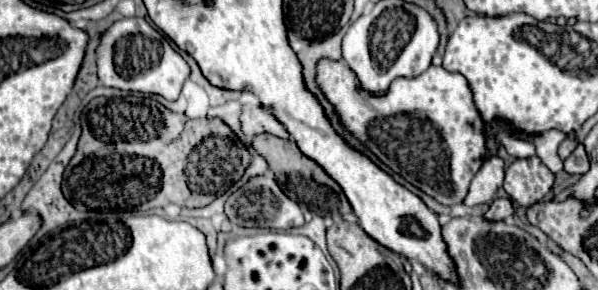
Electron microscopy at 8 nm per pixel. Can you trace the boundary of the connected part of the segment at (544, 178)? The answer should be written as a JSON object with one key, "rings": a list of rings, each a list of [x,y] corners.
{"rings":[[[533,155],[527,159],[515,159],[507,167],[503,189],[517,205],[531,207],[549,193],[553,181],[555,177],[547,165],[537,155]]]}

